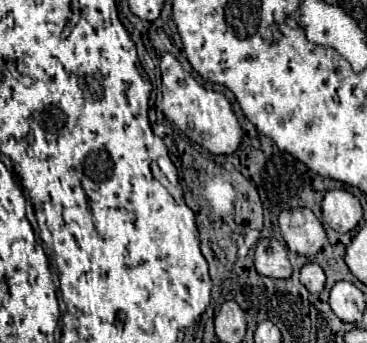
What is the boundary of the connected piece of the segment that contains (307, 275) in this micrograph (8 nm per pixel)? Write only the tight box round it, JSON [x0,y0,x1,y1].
[300,263,324,293]

